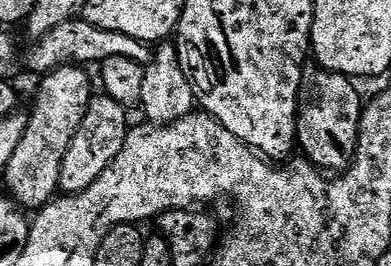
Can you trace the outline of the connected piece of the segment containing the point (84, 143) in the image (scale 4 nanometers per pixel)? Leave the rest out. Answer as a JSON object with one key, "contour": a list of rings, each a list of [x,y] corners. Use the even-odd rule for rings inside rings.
{"contour":[[[97,93],[89,100],[85,108],[85,116],[71,141],[69,148],[65,150],[65,156],[61,162],[58,188],[66,195],[78,195],[83,189],[91,186],[95,180],[119,157],[119,149],[123,149],[127,126],[125,127],[126,108],[120,107],[111,97],[104,93]]]}

